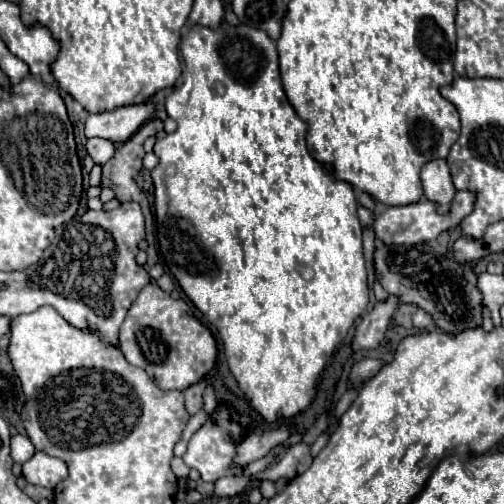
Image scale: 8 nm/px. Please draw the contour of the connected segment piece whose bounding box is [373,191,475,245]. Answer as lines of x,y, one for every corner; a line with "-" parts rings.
457,191
453,203
451,203
451,213
449,215
439,215
435,209
435,203
421,199
419,203
413,205
401,205
401,207
387,207
379,217
375,217
373,229
375,229
375,237
381,239
385,245
415,245
415,243
423,243
429,239
439,237
443,231
453,229
461,223
463,217
467,217
473,209
475,203
475,195
469,191

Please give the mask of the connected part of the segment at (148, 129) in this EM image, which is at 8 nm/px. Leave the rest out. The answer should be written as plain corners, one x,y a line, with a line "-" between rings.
151,119
147,121
129,141
125,141
113,155
113,159
109,159
103,165
103,179
101,179
101,187
109,187
113,189
115,197
121,203
127,201
135,201
141,205
143,213
145,213
145,221
153,223
153,215
151,215
151,207
149,201
145,197
145,193
137,187
133,175
137,175
141,171
141,161
145,157
143,151
143,143
147,137
157,135
157,131
163,129
163,123
159,119

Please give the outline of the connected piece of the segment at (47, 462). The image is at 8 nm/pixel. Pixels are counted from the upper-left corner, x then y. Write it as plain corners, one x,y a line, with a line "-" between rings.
37,451
27,463
23,463
23,477
33,485
55,489
57,483
67,477
67,465
57,457

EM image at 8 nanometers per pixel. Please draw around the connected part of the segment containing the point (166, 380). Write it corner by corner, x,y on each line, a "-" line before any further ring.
151,283
141,289
121,325
119,349
131,365
145,369
159,389
187,389
203,379
215,367
217,359
217,345
211,331
189,315
189,305
183,299
171,299
169,293

